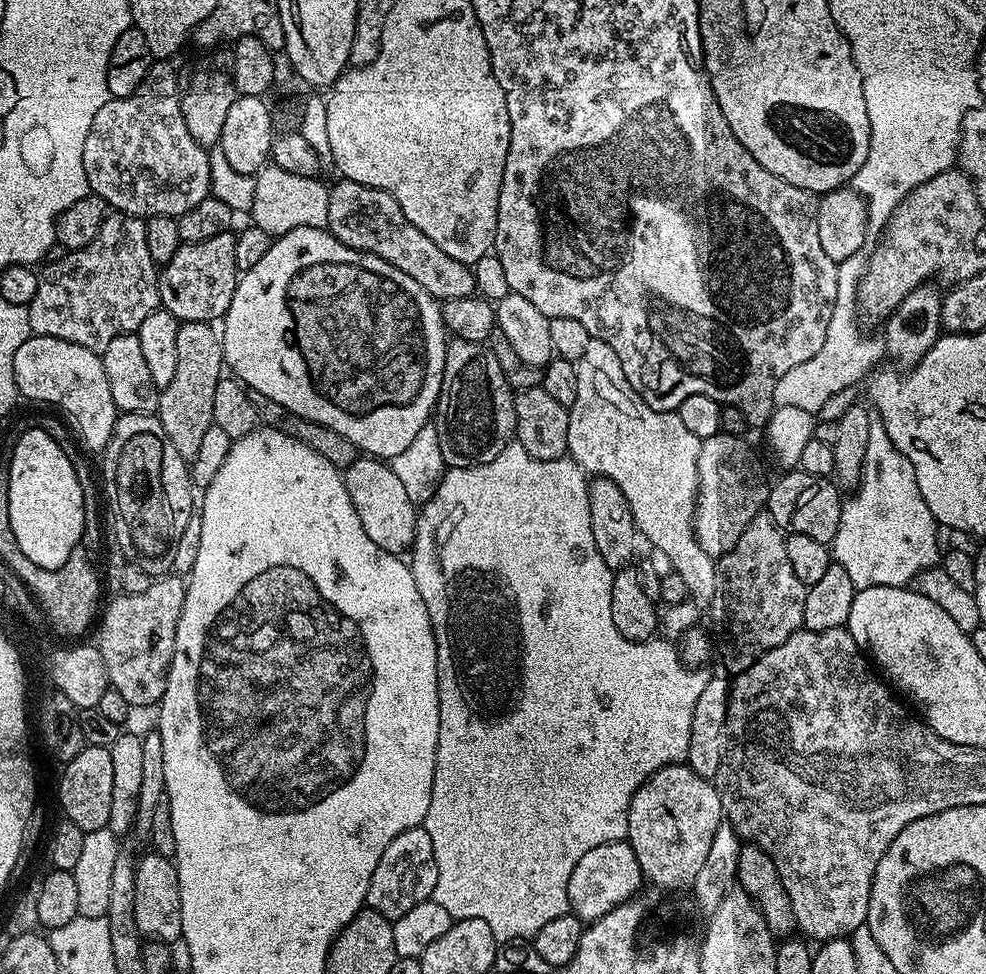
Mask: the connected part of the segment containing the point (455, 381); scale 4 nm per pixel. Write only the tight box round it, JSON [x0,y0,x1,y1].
[434,339,516,468]

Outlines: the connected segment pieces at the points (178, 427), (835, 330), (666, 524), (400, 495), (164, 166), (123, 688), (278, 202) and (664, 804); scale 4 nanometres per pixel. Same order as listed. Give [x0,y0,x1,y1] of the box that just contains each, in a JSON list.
[[158,321,225,462],[774,255,886,414],[567,339,716,606],[343,458,417,554],[82,59,211,216],[98,574,188,709],[250,163,330,238],[627,762,723,889]]

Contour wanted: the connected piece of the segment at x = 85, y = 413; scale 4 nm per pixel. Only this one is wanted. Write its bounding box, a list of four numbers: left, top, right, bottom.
[14,335,118,450]

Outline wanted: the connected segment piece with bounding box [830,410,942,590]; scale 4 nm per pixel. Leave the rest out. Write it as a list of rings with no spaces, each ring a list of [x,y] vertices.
[[[869,411],[870,443],[866,445],[866,462],[862,468],[862,478],[856,485],[852,496],[843,501],[842,518],[838,522],[838,534],[834,534],[830,551],[835,563],[850,574],[850,582],[859,590],[870,586],[894,586],[903,588],[911,585],[921,572],[937,567],[942,556],[942,548],[936,545],[938,525],[934,514],[930,514],[930,506],[926,506],[926,498],[922,498],[922,490],[918,490],[918,478],[914,474],[914,466],[910,466],[910,458],[890,442],[890,434],[886,434],[886,426],[876,411]]]

